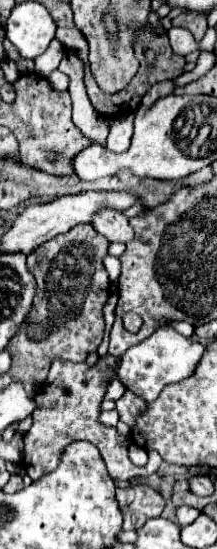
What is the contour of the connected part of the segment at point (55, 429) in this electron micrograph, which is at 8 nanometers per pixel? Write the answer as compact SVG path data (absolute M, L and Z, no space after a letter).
M112 354L102 356L94 366L88 366L86 362L82 364L74 364L62 358L54 358L50 372L48 372L48 380L42 386L42 390L36 396L38 402L38 410L32 414L32 428L30 432L24 436L24 468L26 474L32 480L42 478L44 474L52 472L58 468L60 456L64 452L64 448L76 440L86 440L90 444L94 444L106 466L108 466L108 474L112 478L118 480L130 480L130 478L140 478L140 476L150 476L157 472L162 464L162 458L158 456L155 450L148 451L148 463L144 468L138 468L130 462L128 458L128 446L126 446L126 438L118 434L116 428L104 426L98 416L100 416L100 404L104 400L106 388L112 380L112 374L118 366L118 358L114 358Z

